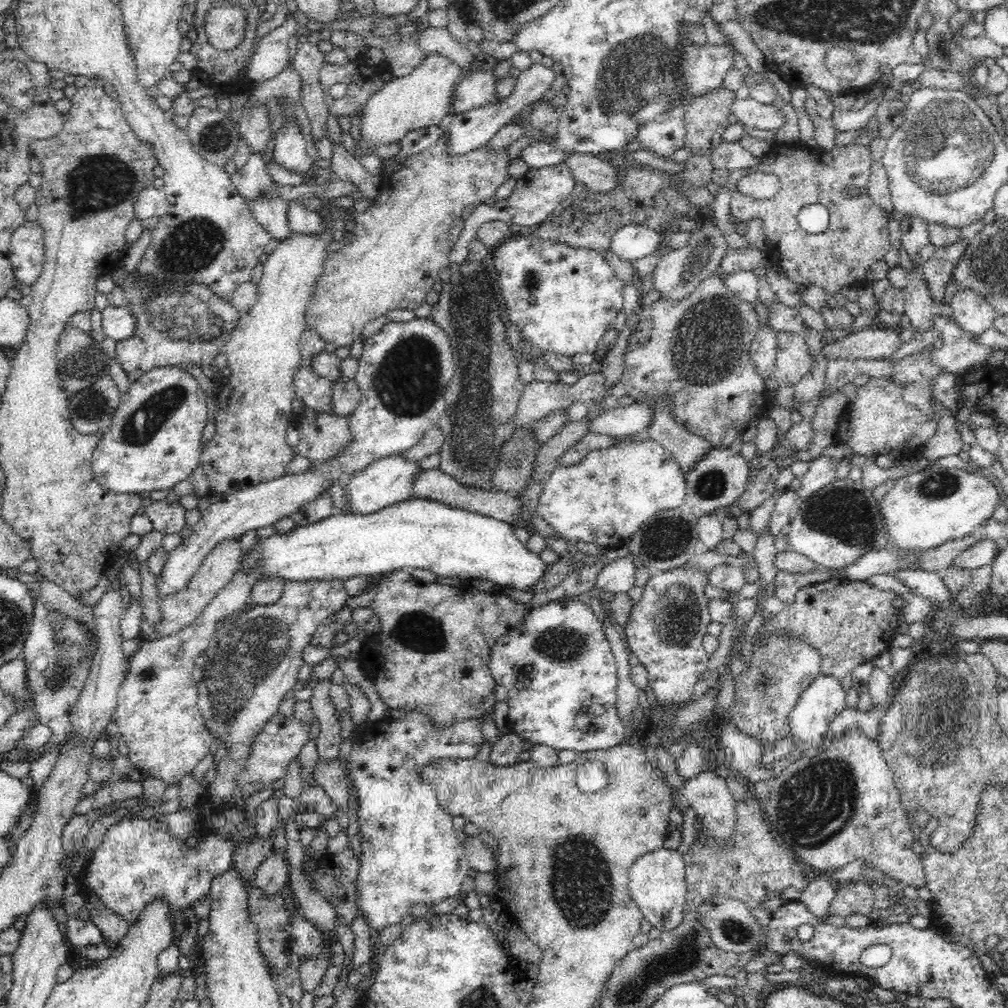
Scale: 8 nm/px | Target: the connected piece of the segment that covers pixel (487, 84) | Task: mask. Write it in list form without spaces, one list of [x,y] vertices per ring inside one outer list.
[[[492,60],[480,62],[457,82],[452,96],[453,114],[483,107],[493,101],[496,86],[493,64]]]

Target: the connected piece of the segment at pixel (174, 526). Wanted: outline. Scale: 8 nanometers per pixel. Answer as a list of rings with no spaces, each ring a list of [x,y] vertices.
[[[178,499],[172,504],[165,500],[152,502],[145,508],[146,516],[152,521],[153,529],[162,532],[171,541],[182,530],[186,522],[187,510],[180,505]]]

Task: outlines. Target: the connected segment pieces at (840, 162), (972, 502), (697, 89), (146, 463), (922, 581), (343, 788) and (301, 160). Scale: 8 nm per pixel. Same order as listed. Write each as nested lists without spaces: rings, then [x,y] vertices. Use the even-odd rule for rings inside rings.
[[[776,142],[770,152],[760,157],[760,164],[750,166],[750,168],[742,171],[729,171],[727,184],[731,194],[729,205],[732,216],[746,224],[749,223],[752,217],[762,219],[766,234],[767,251],[765,255],[770,260],[770,263],[780,267],[786,273],[786,277],[801,289],[805,285],[816,285],[833,300],[837,295],[840,295],[844,286],[848,287],[856,284],[856,282],[864,282],[868,278],[868,270],[870,270],[872,264],[875,264],[878,260],[883,260],[891,250],[888,228],[891,216],[884,209],[874,205],[874,200],[867,193],[868,181],[871,180],[870,168],[872,168],[874,163],[870,157],[869,145],[854,145],[853,142],[850,142],[846,146],[840,146],[834,143],[834,148],[828,152],[832,155],[832,164],[823,164],[821,162],[821,158],[819,158],[821,152],[819,149],[810,150],[810,148],[806,148],[800,143],[790,145]],[[750,170],[771,172],[778,177],[781,187],[774,198],[770,198],[770,200],[754,200],[749,196],[744,196],[737,189],[737,182],[740,177]],[[846,186],[856,186],[859,190],[859,195],[854,197],[842,195],[842,190]],[[816,203],[825,206],[829,212],[829,223],[821,234],[812,235],[802,229],[798,222],[798,216],[804,207]]]
[[[934,464],[898,481],[880,501],[880,510],[888,526],[888,536],[896,540],[896,546],[900,550],[907,551],[936,548],[945,542],[967,537],[976,528],[982,528],[986,520],[993,518],[994,508],[1001,503],[1000,490],[992,486],[986,475],[980,476],[976,470],[964,472],[964,469],[944,468]]]
[[[691,41],[684,48],[683,61],[679,62],[676,73],[687,81],[687,92],[684,93],[683,105],[680,106],[681,115],[689,104],[707,91],[722,87],[726,72],[733,68],[734,48],[730,50],[723,46],[706,44],[698,47]]]
[[[163,366],[142,374],[140,379],[130,384],[126,394],[121,394],[120,406],[113,411],[108,430],[98,438],[98,446],[90,459],[94,480],[109,492],[134,494],[144,490],[167,492],[177,482],[188,479],[199,466],[205,445],[203,432],[208,420],[206,396],[198,380],[180,366]]]
[[[904,569],[895,577],[906,584],[910,590],[937,602],[938,605],[952,605],[952,601],[956,597],[956,592],[944,584],[938,572]]]
[[[339,759],[328,763],[318,760],[314,768],[315,782],[328,794],[333,804],[348,812],[349,786],[345,767]]]
[[[297,126],[280,127],[274,136],[274,160],[282,168],[306,177],[313,168],[313,158],[308,155],[306,140]]]

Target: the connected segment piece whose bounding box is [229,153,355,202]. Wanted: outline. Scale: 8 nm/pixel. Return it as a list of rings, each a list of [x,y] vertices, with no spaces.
[[[251,153],[246,164],[229,177],[235,191],[244,200],[254,200],[264,192],[269,192],[271,196],[277,196],[286,202],[314,197],[327,198],[327,200],[346,200],[348,195],[355,189],[352,182],[344,181],[339,182],[336,186],[334,183],[327,185],[280,185],[270,177],[262,155]]]

